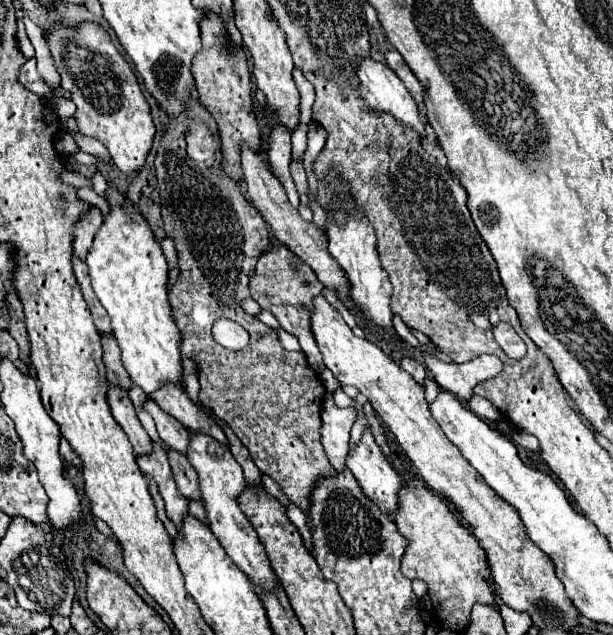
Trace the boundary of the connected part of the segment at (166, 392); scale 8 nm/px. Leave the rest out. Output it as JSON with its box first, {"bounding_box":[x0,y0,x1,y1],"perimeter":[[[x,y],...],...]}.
{"bounding_box":[153,385,225,443],"perimeter":[[[161,385],[157,393],[153,393],[153,401],[169,415],[173,415],[177,421],[181,421],[189,431],[201,431],[211,437],[215,437],[221,443],[225,441],[225,433],[215,425],[213,419],[209,419],[187,395],[183,385]]]}

